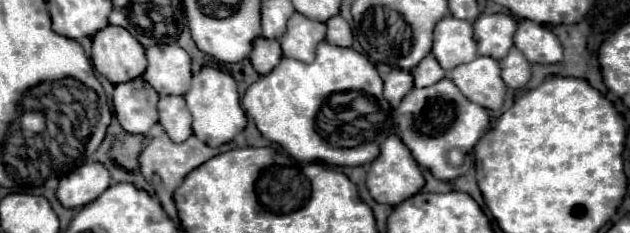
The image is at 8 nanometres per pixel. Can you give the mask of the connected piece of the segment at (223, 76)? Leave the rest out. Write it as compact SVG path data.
M204 66L198 74L192 78L192 86L186 92L186 104L194 118L194 134L204 144L210 144L212 148L218 148L230 140L234 140L236 134L240 134L246 128L246 114L240 106L240 94L234 78L218 68Z

